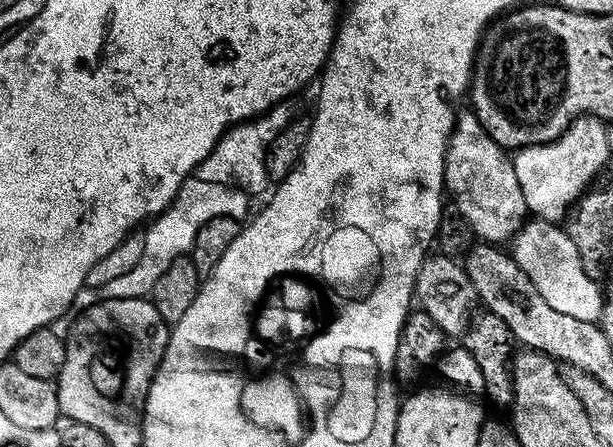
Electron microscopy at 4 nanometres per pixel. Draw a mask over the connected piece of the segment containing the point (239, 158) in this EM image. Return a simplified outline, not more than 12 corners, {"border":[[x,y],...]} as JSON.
{"border":[[292,101],[226,130],[195,177],[250,196],[270,185],[265,153]]}

